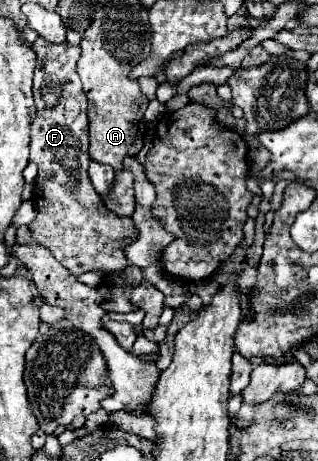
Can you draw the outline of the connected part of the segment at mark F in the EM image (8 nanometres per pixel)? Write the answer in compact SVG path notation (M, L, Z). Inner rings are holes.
M38 38L32 44L38 64L34 70L34 102L38 114L32 122L32 142L30 142L30 160L38 166L38 176L34 184L34 204L36 218L32 224L18 230L20 242L38 242L52 252L52 256L70 272L106 272L106 274L122 274L126 268L126 256L120 250L120 242L134 234L134 224L130 218L120 218L110 212L100 196L96 194L90 178L88 178L88 100L82 90L82 82L76 74L76 62L80 56L78 46L70 46L68 42L50 44L44 38Z

